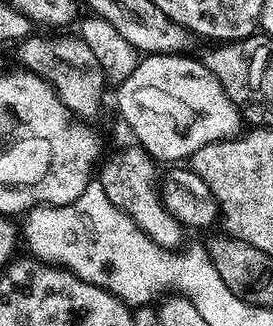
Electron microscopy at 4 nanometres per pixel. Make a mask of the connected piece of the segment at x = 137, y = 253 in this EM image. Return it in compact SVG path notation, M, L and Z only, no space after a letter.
M93 180L73 200L64 206L35 206L26 211L21 224L21 238L27 241L32 255L42 262L49 262L54 266L62 266L73 271L81 280L108 290L111 294L127 303L132 308L145 306L156 301L157 294L175 292L175 282L179 282L179 260L181 253L172 249L159 247L150 239L150 236L141 231L134 221L109 202L105 191L98 180Z

